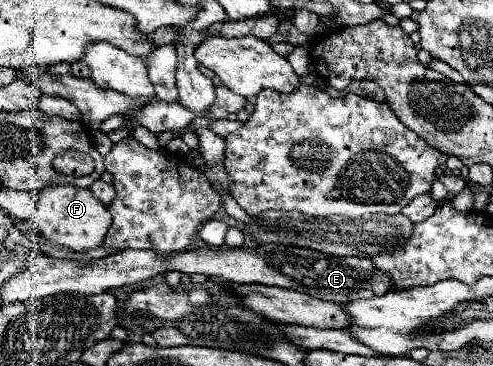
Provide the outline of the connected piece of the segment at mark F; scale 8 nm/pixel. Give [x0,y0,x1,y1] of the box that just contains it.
[31,184,111,250]

